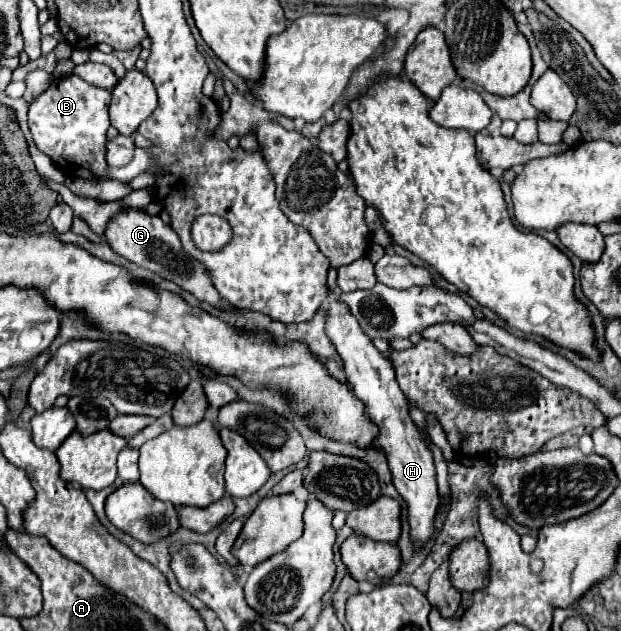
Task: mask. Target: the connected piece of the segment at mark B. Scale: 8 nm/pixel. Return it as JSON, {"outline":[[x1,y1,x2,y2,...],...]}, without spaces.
{"outline":[[64,77,38,95,28,111,28,127,36,147,46,153,52,161,62,165,68,173,76,171,76,177,90,181,108,181,106,173,106,131,110,127,108,119,110,91,94,87,80,77]]}

